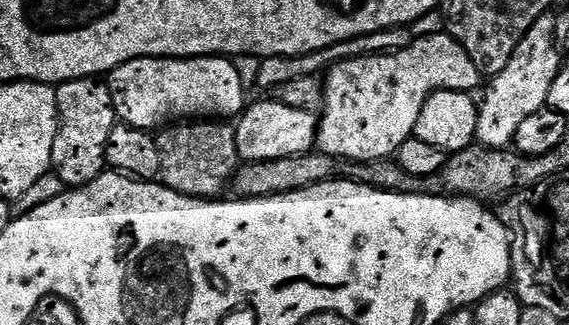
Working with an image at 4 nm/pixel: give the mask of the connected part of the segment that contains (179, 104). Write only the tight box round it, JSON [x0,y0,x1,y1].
[109,56,245,130]

